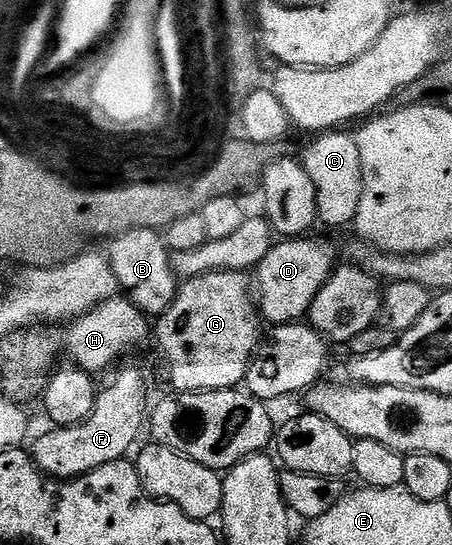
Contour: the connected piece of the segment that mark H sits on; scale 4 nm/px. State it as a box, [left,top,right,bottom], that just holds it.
[67,294,149,374]

